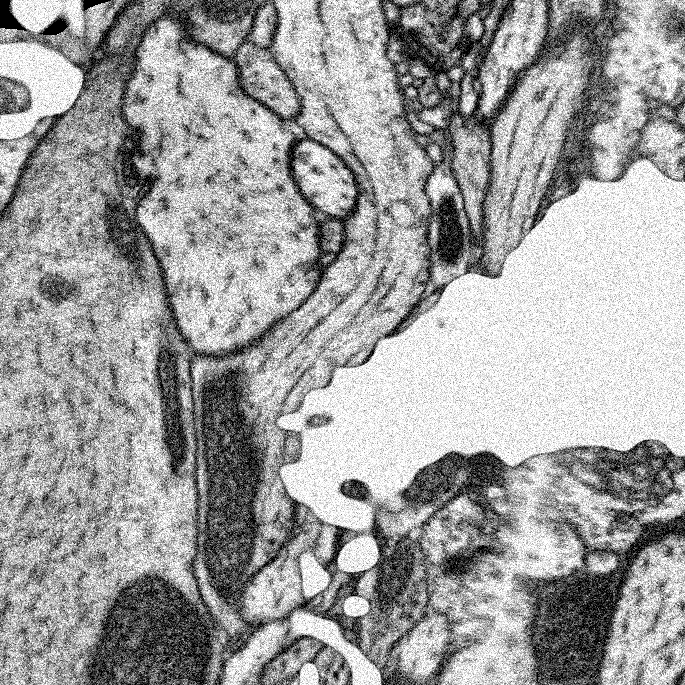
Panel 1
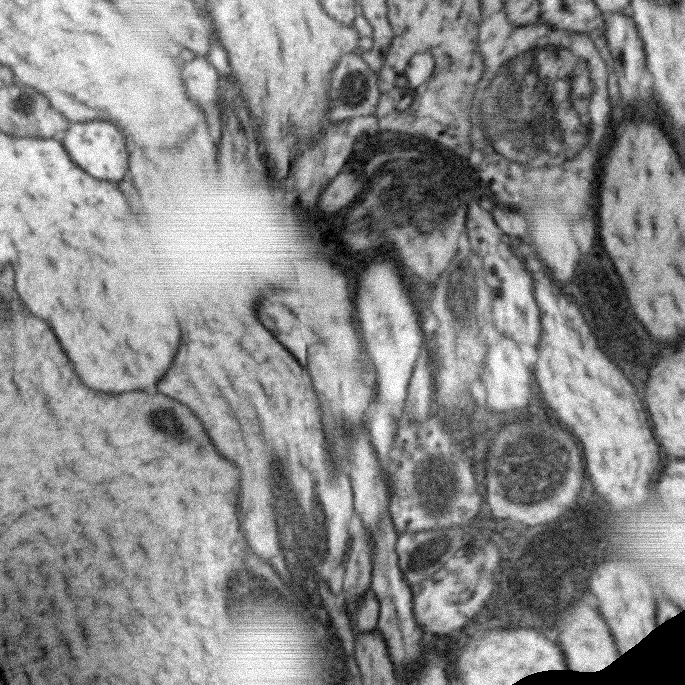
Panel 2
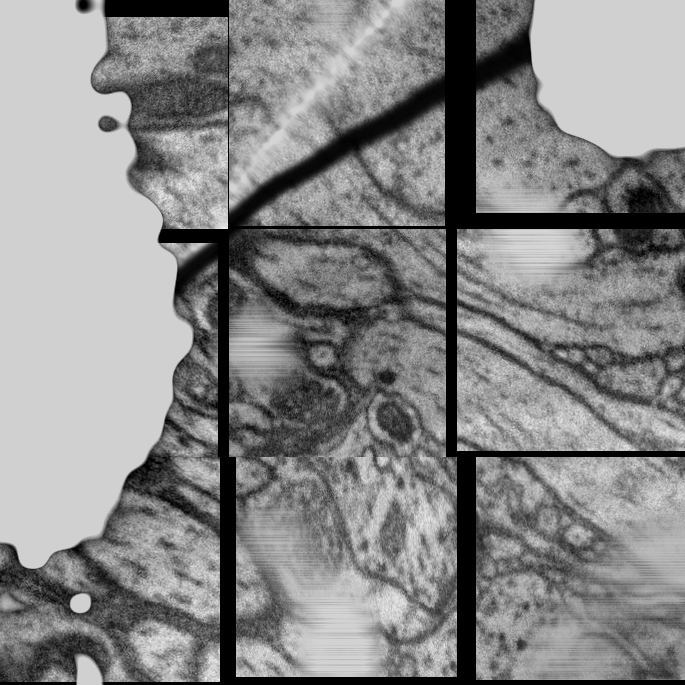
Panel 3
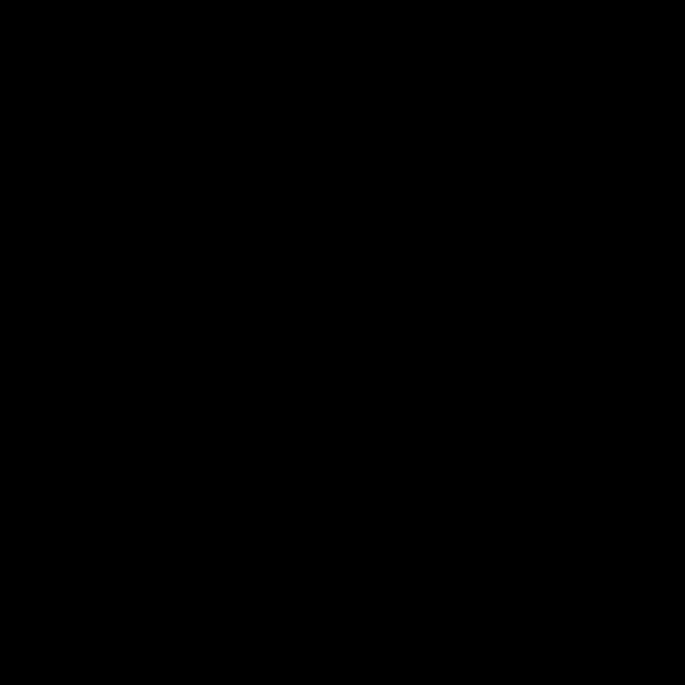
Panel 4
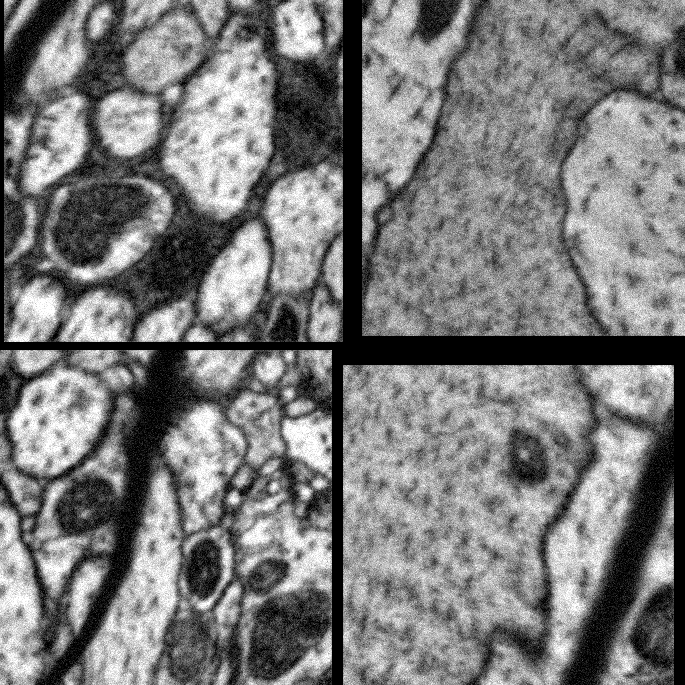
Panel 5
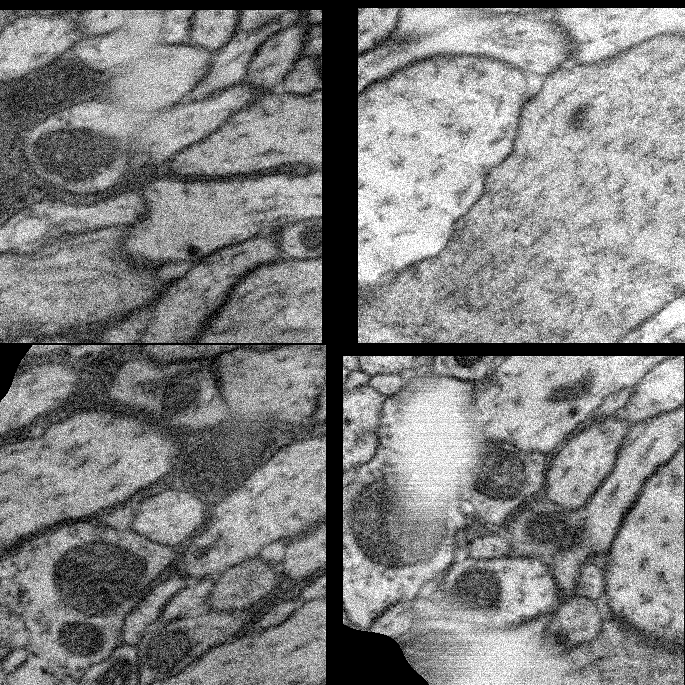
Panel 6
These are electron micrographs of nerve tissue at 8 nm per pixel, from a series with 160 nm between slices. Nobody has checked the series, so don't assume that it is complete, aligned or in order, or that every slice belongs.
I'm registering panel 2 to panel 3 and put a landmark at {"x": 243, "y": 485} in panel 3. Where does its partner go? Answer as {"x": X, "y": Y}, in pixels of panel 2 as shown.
{"x": 546, "y": 188}

